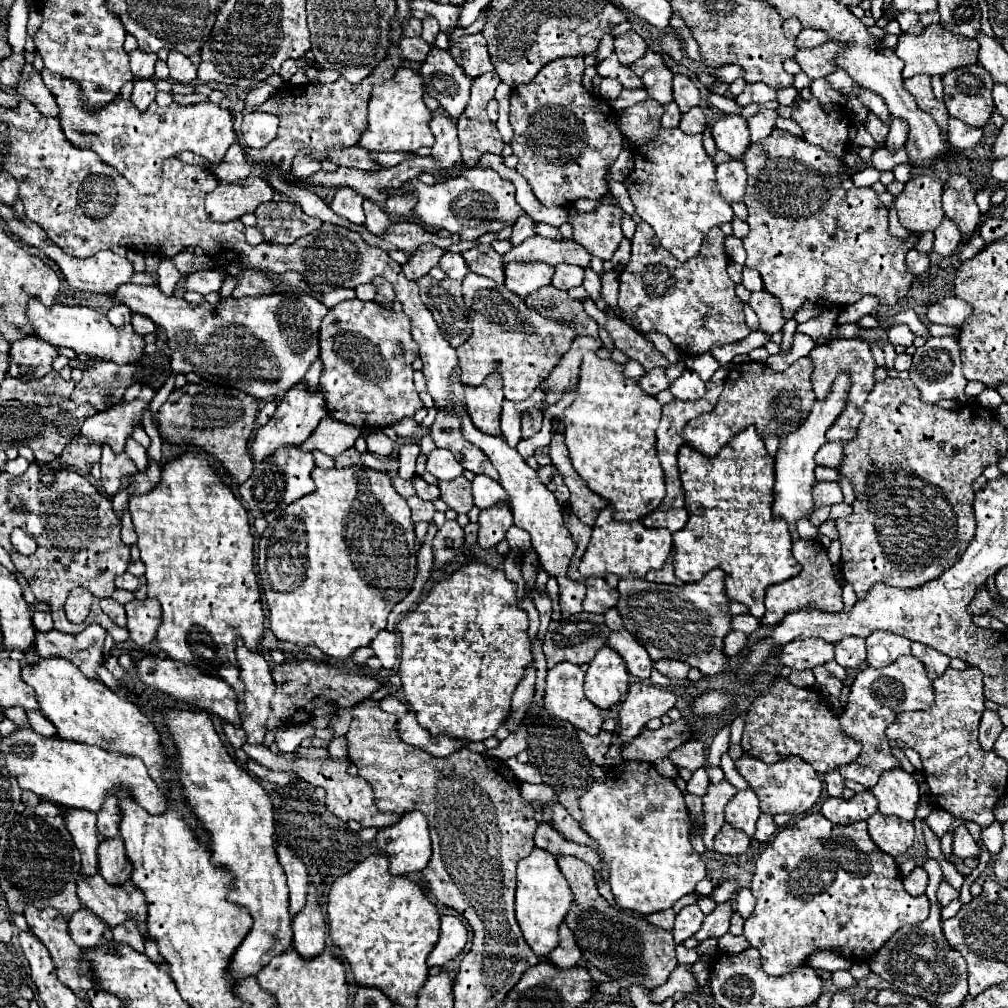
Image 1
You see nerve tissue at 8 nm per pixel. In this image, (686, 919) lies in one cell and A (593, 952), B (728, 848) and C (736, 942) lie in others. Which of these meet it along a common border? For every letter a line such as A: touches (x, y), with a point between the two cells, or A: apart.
A: touches (673, 938)
B: apart
C: apart

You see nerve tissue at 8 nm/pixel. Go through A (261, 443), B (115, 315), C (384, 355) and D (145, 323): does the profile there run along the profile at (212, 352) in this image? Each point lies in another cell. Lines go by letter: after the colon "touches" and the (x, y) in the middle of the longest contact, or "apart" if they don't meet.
A: touches (291, 388)
B: touches (125, 305)
C: touches (318, 334)
D: touches (149, 317)

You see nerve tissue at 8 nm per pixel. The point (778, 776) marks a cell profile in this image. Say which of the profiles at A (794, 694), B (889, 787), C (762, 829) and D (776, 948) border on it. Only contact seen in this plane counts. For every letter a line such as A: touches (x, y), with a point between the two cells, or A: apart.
A: touches (785, 757)
B: apart
C: touches (767, 813)
D: touches (802, 816)

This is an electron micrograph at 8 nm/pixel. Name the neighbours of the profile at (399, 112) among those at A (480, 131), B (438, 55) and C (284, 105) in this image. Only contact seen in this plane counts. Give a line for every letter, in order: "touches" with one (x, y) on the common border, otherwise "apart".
A: apart
B: touches (421, 76)
C: touches (370, 97)

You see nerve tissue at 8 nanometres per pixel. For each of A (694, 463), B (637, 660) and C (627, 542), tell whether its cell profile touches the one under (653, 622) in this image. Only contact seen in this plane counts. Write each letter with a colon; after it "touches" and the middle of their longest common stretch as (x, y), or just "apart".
A: touches (723, 580)
B: touches (639, 643)
C: touches (632, 577)

